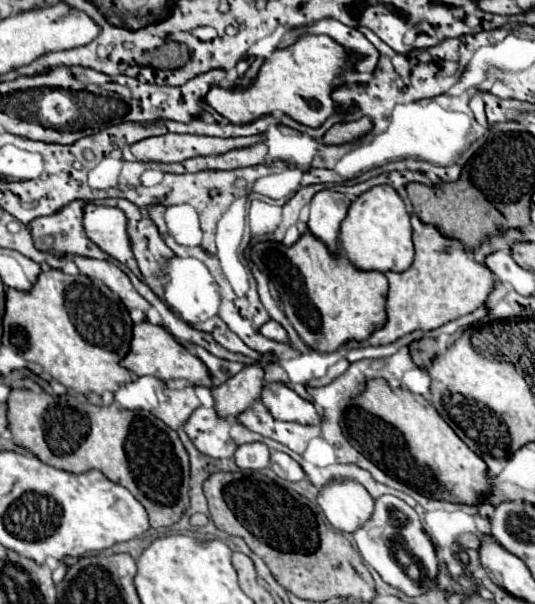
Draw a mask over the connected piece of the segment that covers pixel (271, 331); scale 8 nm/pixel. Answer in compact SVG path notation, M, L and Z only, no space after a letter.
M274 319L266 321L266 325L262 325L260 333L262 333L264 337L268 337L268 339L274 339L274 341L284 341L284 343L288 341L288 335L286 335L284 327L282 327L280 323L276 323Z

